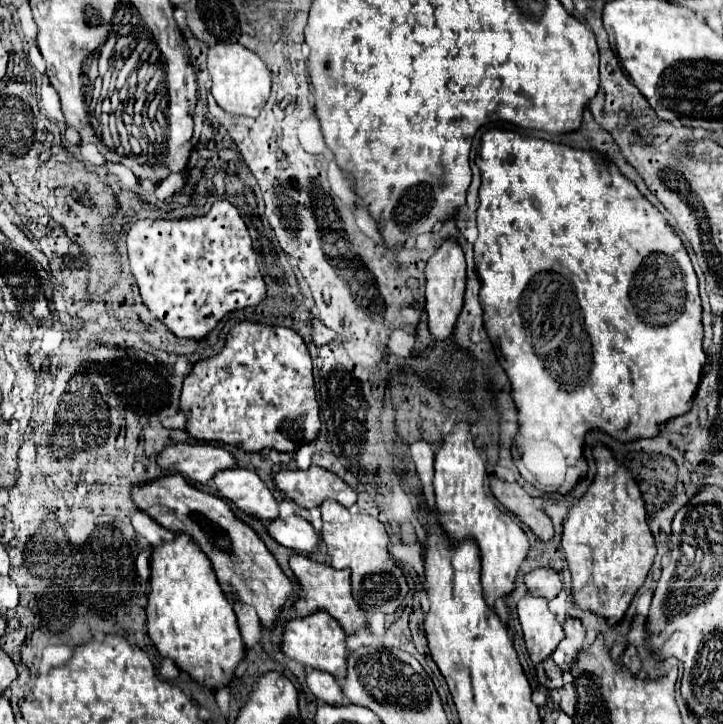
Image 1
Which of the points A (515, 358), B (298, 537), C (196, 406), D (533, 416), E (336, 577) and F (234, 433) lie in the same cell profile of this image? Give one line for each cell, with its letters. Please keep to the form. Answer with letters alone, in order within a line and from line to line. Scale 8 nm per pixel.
A D
B
C F
E

